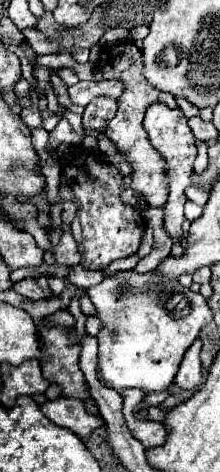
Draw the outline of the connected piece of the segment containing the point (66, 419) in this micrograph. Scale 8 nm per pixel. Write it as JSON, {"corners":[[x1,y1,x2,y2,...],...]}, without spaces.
{"corners":[[60,396,56,400,48,400,46,404,42,404,40,410,54,424,70,428,80,438,90,436,92,430,102,426,102,420,92,416,92,414,88,414,84,410,84,404,80,400,76,400,76,398,64,398,64,396]]}

